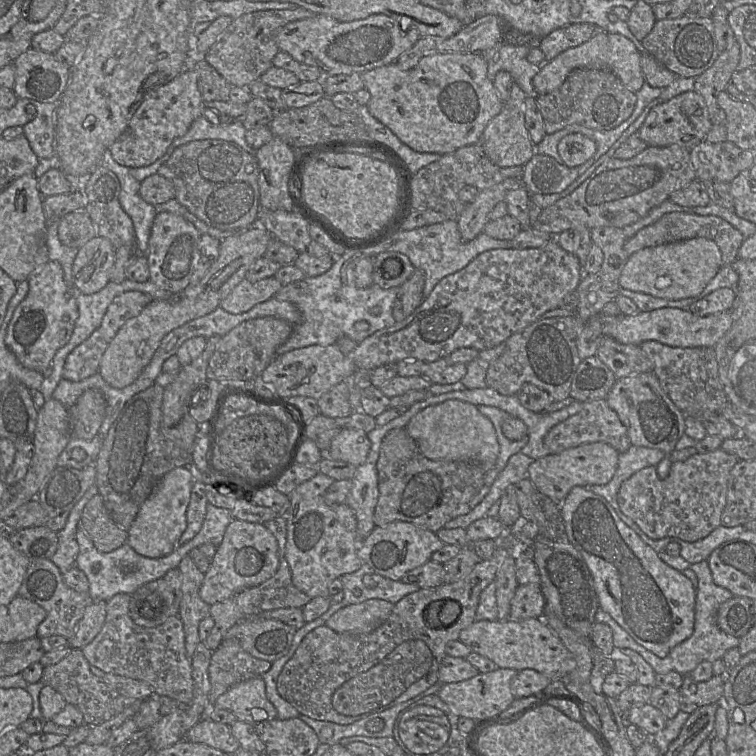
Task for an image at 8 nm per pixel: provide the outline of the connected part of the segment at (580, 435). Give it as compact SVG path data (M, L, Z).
M605 399L584 402L578 413L552 427L544 438L544 444L550 454L595 442L606 443L619 453L626 452L632 445L626 427Z

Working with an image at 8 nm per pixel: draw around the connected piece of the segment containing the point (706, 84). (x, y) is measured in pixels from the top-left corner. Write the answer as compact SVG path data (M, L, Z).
M735 40L721 52L714 63L695 78L694 90L700 93L706 103L711 123L719 109L718 94L731 82L731 76L740 59L740 46Z

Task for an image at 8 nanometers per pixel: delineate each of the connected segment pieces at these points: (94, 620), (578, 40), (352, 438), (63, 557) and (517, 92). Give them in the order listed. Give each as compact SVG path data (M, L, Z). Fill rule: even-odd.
M93 602L78 623L75 635L68 640L71 649L82 649L100 633L106 618L106 603Z
M575 23L553 30L550 34L537 41L545 55L545 60L550 61L567 49L581 45L594 36L596 25L591 23Z
M344 429L331 440L327 456L358 467L366 461L370 448L371 442L367 433L362 430Z
M96 484L92 485L83 497L72 508L67 522L62 530L57 533L58 547L51 561L59 568L60 572L66 573L73 567L76 567L76 559L79 552L77 542L77 527L81 519L82 511L87 502L98 494Z
M513 82L509 99L501 112L485 127L480 144L492 163L500 167L524 166L536 153L525 125L524 102L526 95L519 85Z

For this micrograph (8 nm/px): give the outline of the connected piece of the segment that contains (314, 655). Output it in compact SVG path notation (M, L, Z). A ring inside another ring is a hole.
M508 531L502 539L498 541L498 547L492 557L488 560L479 561L473 570L463 579L454 582L454 583L444 583L441 586L435 588L420 588L418 591L415 591L405 597L403 597L400 601L394 604L393 610L390 616L384 621L380 626L378 626L375 630L368 634L351 634L351 633L339 633L331 628L329 628L326 624L316 627L311 630L309 633L305 635L300 645L294 652L293 656L286 662L281 673L277 679L277 689L282 698L288 701L292 706L294 706L300 713L306 715L312 719L320 720L320 721L329 721L334 722L340 725L348 725L352 724L370 714L382 712L387 710L397 704L408 701L418 694L422 693L430 686L435 684L438 681L438 670L441 663L441 660L446 655L445 646L448 642L453 640L458 640L461 631L469 627L475 621L476 610L479 603L479 598L482 591L495 580L496 573L498 569L501 567L506 557L510 554L513 554L514 557L516 555L516 551L519 549L519 540L516 539L515 535L513 535L512 531ZM440 600L452 600L454 602L448 602L449 604L454 605L455 610L453 612L452 625L448 627L442 627L439 629L430 628L427 625L426 620L426 610L429 605L435 601Z

